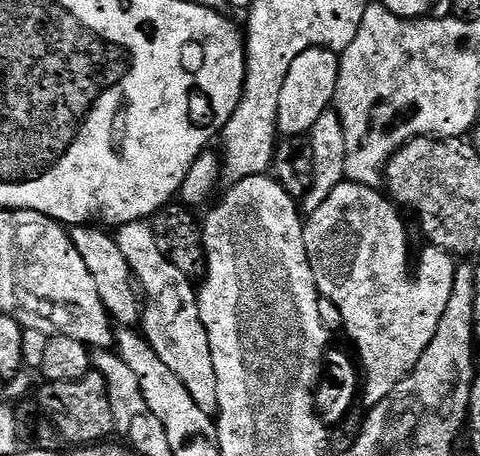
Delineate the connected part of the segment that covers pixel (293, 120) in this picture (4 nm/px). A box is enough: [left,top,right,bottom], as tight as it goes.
[277,49,340,138]

